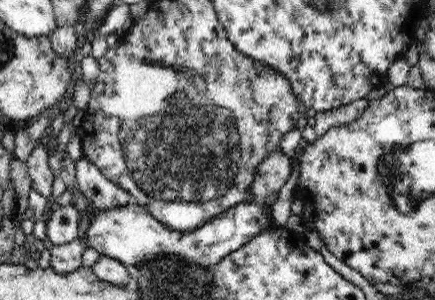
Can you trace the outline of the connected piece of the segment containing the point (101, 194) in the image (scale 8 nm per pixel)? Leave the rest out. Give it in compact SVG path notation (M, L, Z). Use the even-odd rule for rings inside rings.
M81 155L76 162L76 181L77 189L93 203L90 216L95 216L97 211L124 209L134 202L129 193L104 178L97 166L87 161L85 155Z

